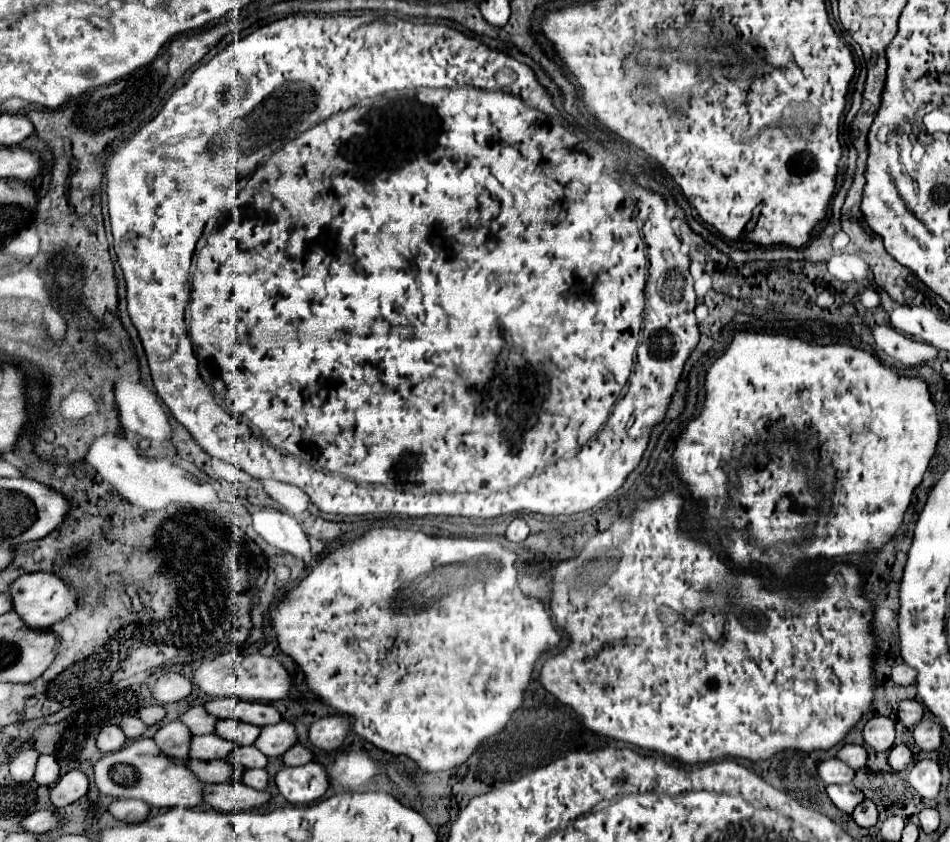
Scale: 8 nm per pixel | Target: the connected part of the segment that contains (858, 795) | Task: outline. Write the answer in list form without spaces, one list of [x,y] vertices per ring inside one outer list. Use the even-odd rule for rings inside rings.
[[[853,784],[827,786],[825,790],[827,790],[827,796],[831,798],[831,802],[833,802],[839,810],[843,810],[843,812],[847,812],[847,814],[851,814],[851,812],[855,810],[855,806],[861,804],[863,798],[865,798],[863,792],[861,792],[859,788],[855,788]]]

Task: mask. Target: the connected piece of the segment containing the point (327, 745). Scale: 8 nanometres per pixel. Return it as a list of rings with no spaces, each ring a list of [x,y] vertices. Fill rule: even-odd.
[[[325,716],[309,726],[307,740],[313,748],[319,748],[323,752],[335,752],[345,736],[347,736],[349,720],[345,716]]]

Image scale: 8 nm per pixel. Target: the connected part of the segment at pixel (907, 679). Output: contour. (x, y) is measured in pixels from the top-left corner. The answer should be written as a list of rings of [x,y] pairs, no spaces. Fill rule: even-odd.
[[[895,664],[891,668],[889,678],[899,686],[909,686],[909,684],[915,684],[915,670],[911,666],[905,666],[905,664]]]

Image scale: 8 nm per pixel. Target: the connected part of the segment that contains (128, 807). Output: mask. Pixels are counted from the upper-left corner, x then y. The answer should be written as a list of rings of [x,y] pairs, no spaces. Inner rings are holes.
[[[113,800],[109,812],[121,822],[143,822],[149,814],[149,806],[141,800]]]

